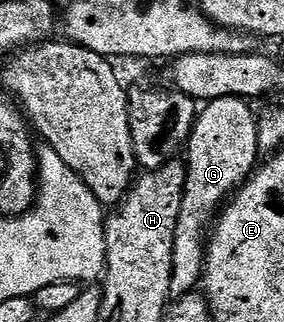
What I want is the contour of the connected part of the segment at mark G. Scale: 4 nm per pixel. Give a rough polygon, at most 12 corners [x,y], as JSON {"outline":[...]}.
{"outline":[[208,102],[189,136],[174,298],[205,275],[207,238],[258,168],[258,114]]}

